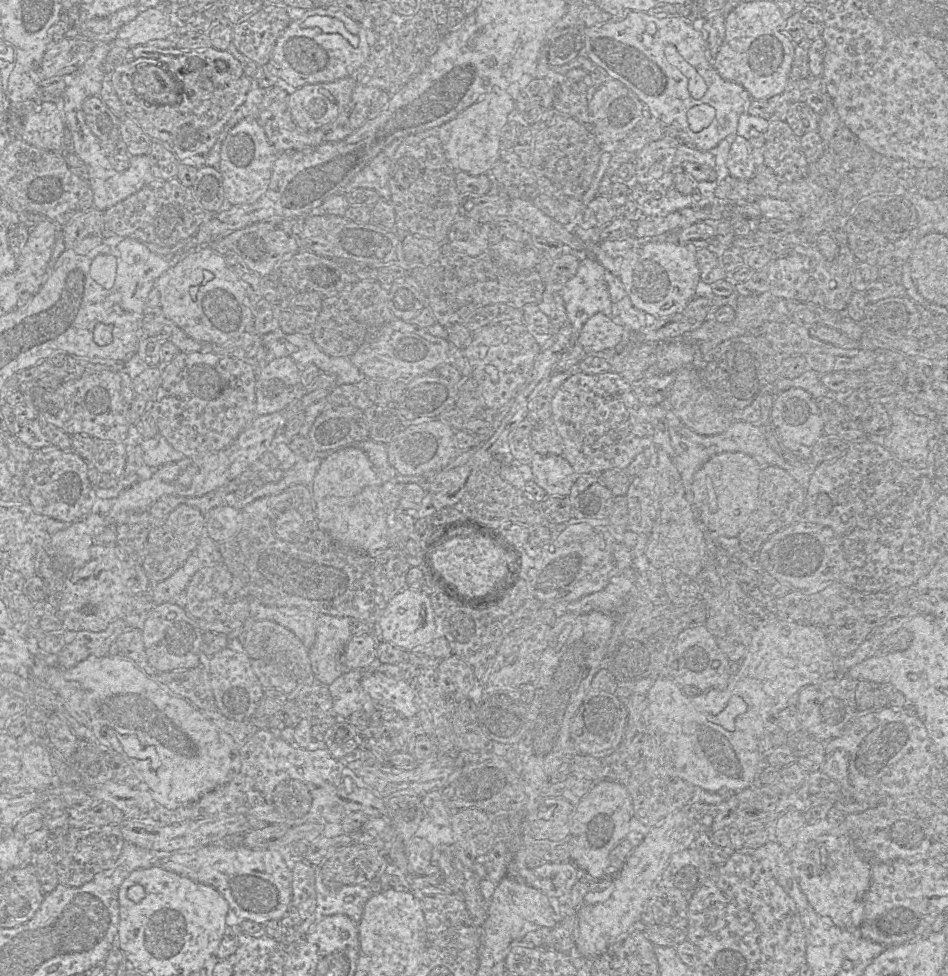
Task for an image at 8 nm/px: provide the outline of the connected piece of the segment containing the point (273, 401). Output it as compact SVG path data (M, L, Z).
M290 357L273 359L258 369L256 381L258 415L283 411L302 388L302 367Z

